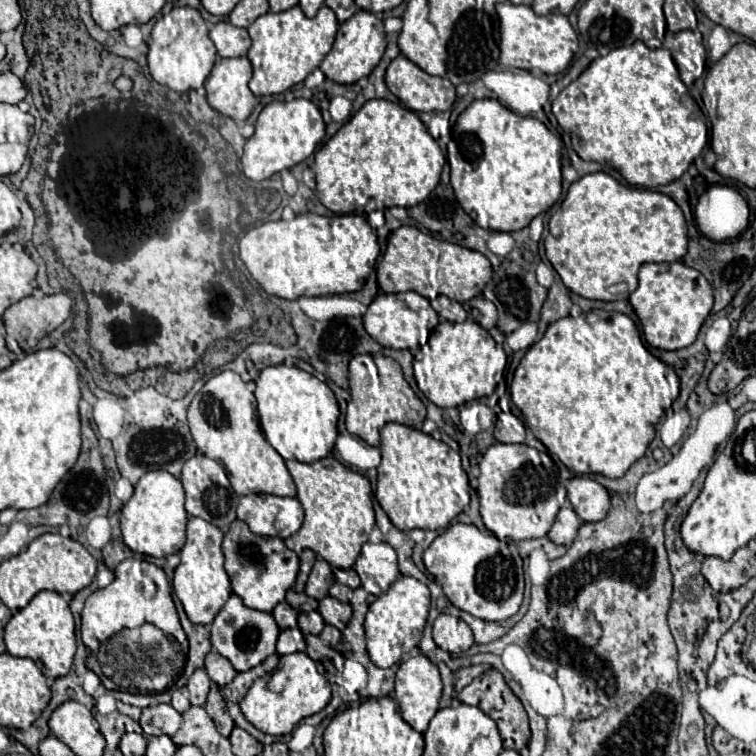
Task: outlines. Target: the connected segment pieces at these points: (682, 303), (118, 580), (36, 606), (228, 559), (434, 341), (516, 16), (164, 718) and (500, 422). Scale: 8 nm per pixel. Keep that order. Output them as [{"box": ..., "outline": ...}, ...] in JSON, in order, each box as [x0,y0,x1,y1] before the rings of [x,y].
[{"box":[629,261,713,349],"outline":[[[683,261],[675,263],[645,263],[639,271],[639,287],[629,295],[645,341],[655,349],[683,349],[689,347],[705,323],[713,307],[713,289],[709,281],[693,267],[687,267]]]},{"box":[81,559,187,675],"outline":[[[125,559],[115,569],[115,581],[107,585],[105,589],[95,591],[85,601],[85,607],[81,613],[81,639],[89,651],[87,667],[95,671],[97,675],[101,675],[101,669],[97,663],[99,645],[111,635],[115,635],[117,631],[141,627],[143,623],[153,623],[167,635],[173,635],[183,645],[183,649],[187,647],[187,639],[185,639],[183,627],[179,623],[179,617],[171,599],[171,585],[167,581],[165,571],[143,559]]]},{"box":[5,591,75,679],"outline":[[[55,591],[37,593],[27,607],[13,613],[11,621],[5,627],[5,645],[11,655],[37,661],[42,672],[49,673],[53,679],[67,675],[75,655],[75,621],[69,603]]]},{"box":[223,519,299,611],"outline":[[[235,519],[229,531],[225,533],[223,551],[225,551],[225,571],[231,579],[233,593],[239,595],[249,609],[273,611],[273,607],[285,599],[287,589],[297,579],[299,557],[295,555],[295,551],[287,549],[283,539],[265,539],[253,535],[249,527],[239,519]]]},{"box":[414,319,507,407],"outline":[[[473,319],[463,323],[439,321],[429,341],[414,355],[414,376],[421,393],[437,407],[459,407],[461,403],[487,397],[503,379],[507,355],[501,345]]]},{"box":[497,1,579,75],"outline":[[[509,1],[497,3],[497,15],[501,27],[499,63],[503,67],[527,69],[534,75],[559,74],[568,69],[575,51],[579,49],[579,39],[565,15],[551,13],[539,17],[529,5],[513,5]]]},{"box":[139,703,181,735],"outline":[[[171,703],[167,705],[153,705],[141,711],[139,725],[147,735],[173,735],[181,727],[181,713],[173,709]]]},{"box":[494,413,525,443],"outline":[[[499,413],[497,423],[495,423],[494,435],[499,443],[523,443],[525,441],[525,425],[513,413]]]}]

